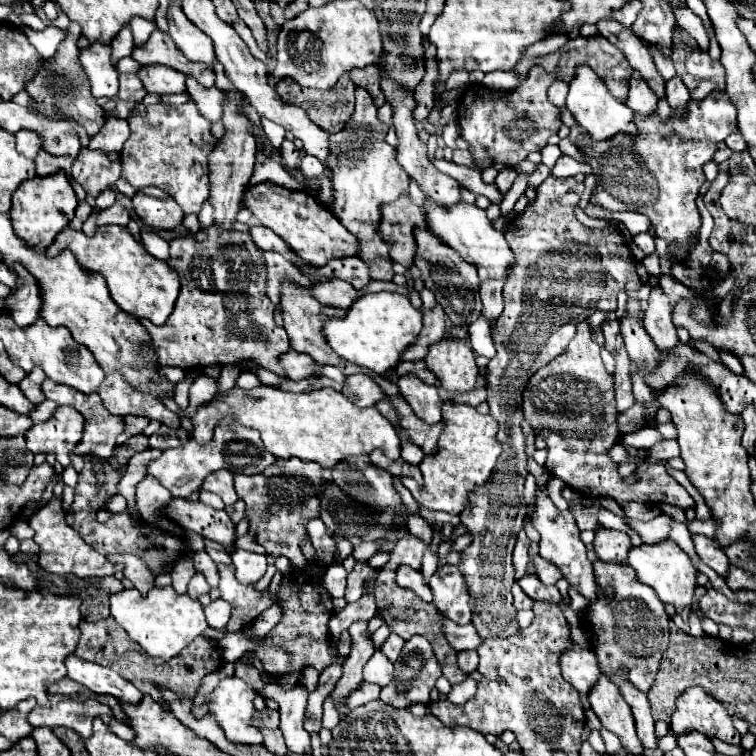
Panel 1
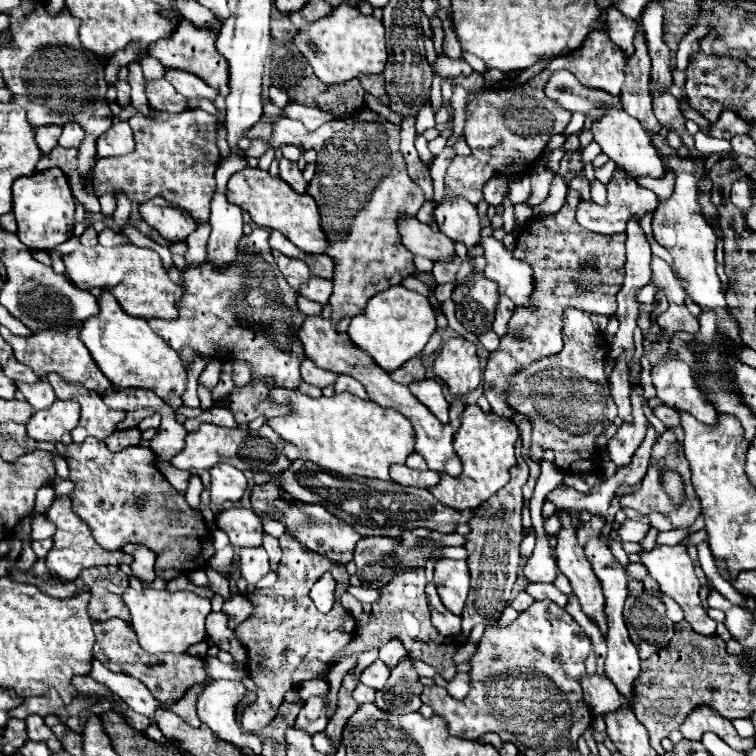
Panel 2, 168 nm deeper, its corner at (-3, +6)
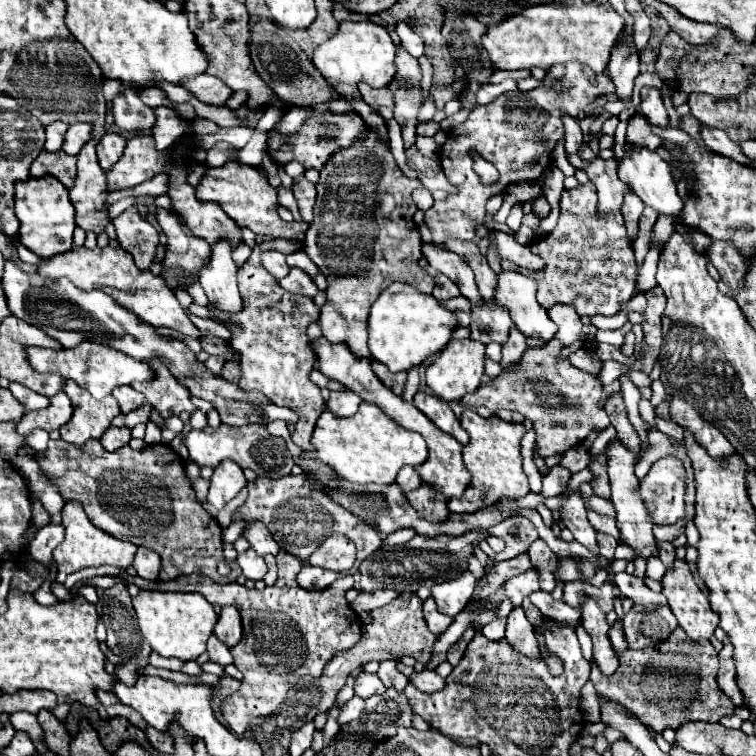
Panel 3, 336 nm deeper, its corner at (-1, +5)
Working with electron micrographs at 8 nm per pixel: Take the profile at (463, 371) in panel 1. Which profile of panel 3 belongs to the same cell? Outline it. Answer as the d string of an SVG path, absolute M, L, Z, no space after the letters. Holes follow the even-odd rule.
M452 339L446 345L446 349L438 355L438 359L432 365L428 365L426 383L434 391L434 395L442 397L444 401L458 401L466 393L476 391L482 375L484 375L484 345L472 339L462 339L462 341Z

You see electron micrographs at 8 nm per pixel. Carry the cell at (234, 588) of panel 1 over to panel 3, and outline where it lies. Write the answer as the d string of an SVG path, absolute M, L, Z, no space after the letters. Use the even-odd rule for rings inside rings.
M222 607L222 613L218 615L218 623L214 627L214 633L218 639L222 639L228 647L234 647L242 637L242 621L236 607Z

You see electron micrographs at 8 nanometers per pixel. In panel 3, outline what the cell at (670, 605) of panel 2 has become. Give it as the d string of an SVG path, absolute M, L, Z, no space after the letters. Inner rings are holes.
M616 573L616 585L618 585L620 593L624 597L630 597L634 603L640 603L640 605L668 603L661 592L650 591L644 585L642 577L634 577L634 575L628 575L628 573Z

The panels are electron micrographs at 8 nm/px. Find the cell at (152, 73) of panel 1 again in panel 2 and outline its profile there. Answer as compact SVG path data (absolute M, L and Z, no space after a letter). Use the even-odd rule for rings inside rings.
M166 70L166 76L164 76L182 96L186 96L188 100L194 100L194 98L206 98L206 100L216 100L218 96L218 90L208 86L204 80L200 80L198 76L194 74L188 74L184 70Z

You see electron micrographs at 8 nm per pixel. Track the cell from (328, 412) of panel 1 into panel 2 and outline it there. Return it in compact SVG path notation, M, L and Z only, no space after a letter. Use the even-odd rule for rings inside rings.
M272 390L276 402L292 404L288 416L270 418L268 424L284 438L284 454L290 460L308 460L316 466L344 476L364 476L390 480L390 466L404 464L414 452L414 428L408 418L392 408L382 408L372 400L360 400L348 392L332 398L310 398L300 392Z

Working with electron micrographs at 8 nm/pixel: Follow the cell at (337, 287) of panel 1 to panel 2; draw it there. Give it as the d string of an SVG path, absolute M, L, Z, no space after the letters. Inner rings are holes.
M312 276L302 288L300 288L300 294L308 300L314 300L314 302L320 302L320 304L326 304L330 294L332 294L332 282L330 280L324 280L324 278L318 278L318 276Z

